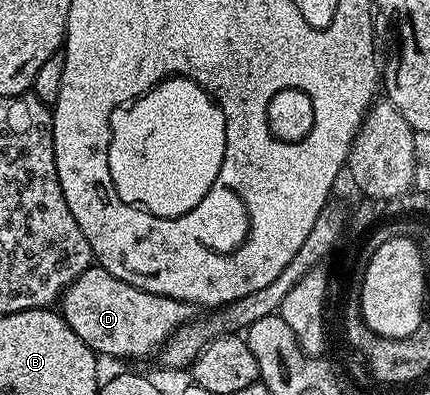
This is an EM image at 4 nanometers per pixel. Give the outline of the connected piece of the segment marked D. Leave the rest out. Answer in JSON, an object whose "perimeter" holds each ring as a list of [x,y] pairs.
{"perimeter":[[[86,268],[65,289],[61,297],[61,315],[72,330],[100,357],[116,356],[119,360],[139,360],[166,345],[167,339],[181,325],[197,316],[196,305],[161,294],[149,294],[137,286],[129,286],[109,270]]]}

